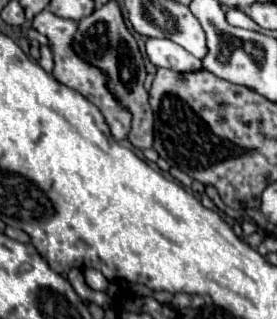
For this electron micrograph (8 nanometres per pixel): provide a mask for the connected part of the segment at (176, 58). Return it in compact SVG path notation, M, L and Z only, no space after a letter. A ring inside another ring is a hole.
M146 39L146 53L156 67L166 67L178 73L192 73L202 69L202 61L170 39Z

